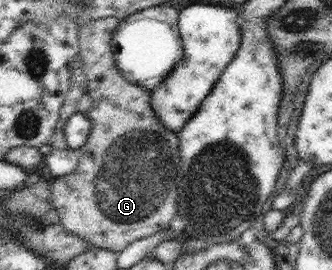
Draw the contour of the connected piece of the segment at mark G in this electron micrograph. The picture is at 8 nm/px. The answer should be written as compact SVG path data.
M114 16L107 18L100 18L93 22L88 22L87 24L82 24L79 27L79 55L84 62L84 72L86 72L86 78L88 78L88 87L86 87L87 93L90 95L92 101L92 107L90 107L90 112L87 113L88 118L90 118L90 135L86 139L86 143L78 150L80 152L80 157L78 157L78 167L72 170L66 175L53 177L51 179L51 195L50 202L53 208L58 212L61 224L64 229L70 234L78 235L82 242L89 244L90 247L106 249L114 251L114 253L119 254L122 250L126 249L133 242L150 237L154 233L159 231L169 229L170 227L179 224L178 218L178 200L177 197L177 180L178 180L178 166L180 166L180 141L178 137L178 132L170 131L166 129L158 115L154 114L151 107L151 93L150 90L138 86L137 83L130 82L122 76L118 64L116 64L116 58L113 52L113 36L120 26L120 20Z

